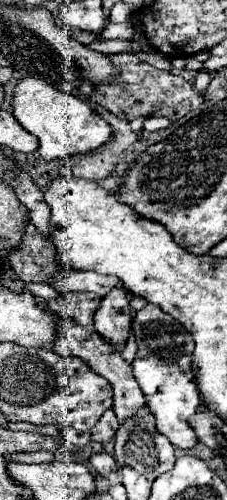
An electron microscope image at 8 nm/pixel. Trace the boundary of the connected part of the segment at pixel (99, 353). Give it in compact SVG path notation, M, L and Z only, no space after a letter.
M58 319L58 343L54 347L54 351L58 351L62 357L80 357L82 361L86 361L94 371L98 371L98 375L104 375L112 387L114 387L114 413L118 415L118 419L128 419L134 417L136 411L140 407L144 407L144 395L142 389L138 387L134 375L132 375L132 365L128 365L118 351L112 351L108 347L108 343L94 331L94 327L80 327L74 321L68 319Z

